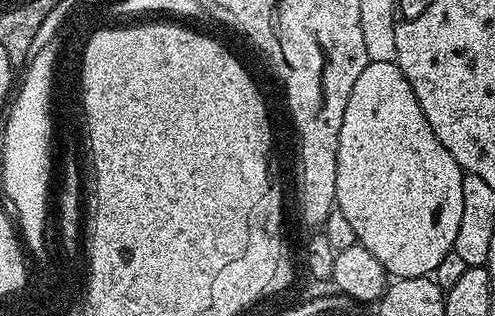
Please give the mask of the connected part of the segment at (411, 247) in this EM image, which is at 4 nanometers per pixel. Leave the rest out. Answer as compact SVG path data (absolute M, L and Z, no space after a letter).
M369 61L367 67L354 82L354 91L350 95L350 103L346 103L346 115L342 115L342 131L338 135L338 179L336 180L336 208L346 215L350 227L354 227L359 245L366 247L378 263L382 263L385 273L393 278L427 277L435 274L435 269L450 257L454 247L454 239L458 235L458 223L462 223L462 179L465 172L460 164L442 147L438 135L430 127L406 75L402 75L395 61Z

